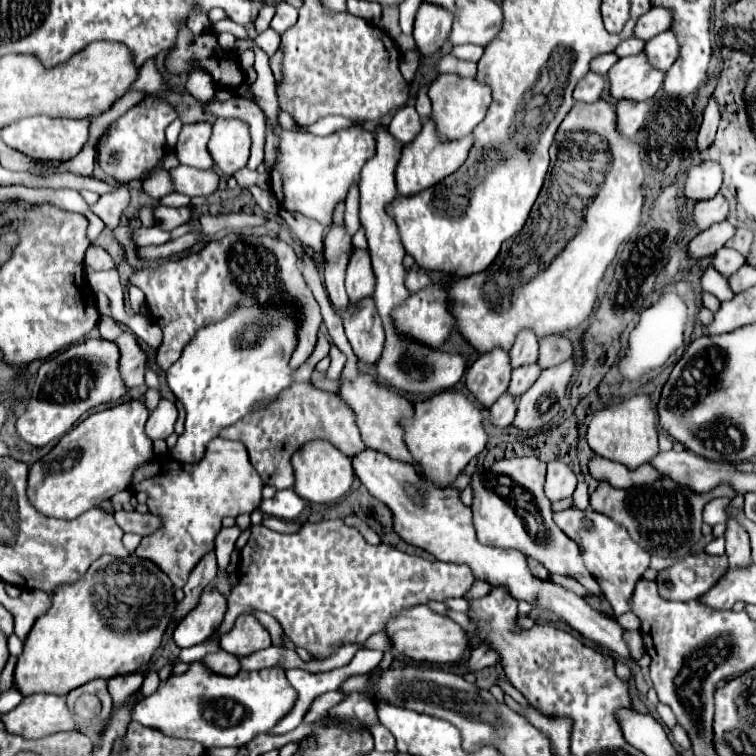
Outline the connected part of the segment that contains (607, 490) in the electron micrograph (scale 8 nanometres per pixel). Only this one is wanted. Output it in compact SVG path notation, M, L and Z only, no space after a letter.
M664 477L652 485L632 489L616 489L608 483L600 483L596 491L590 493L590 507L622 525L628 535L640 547L644 547L644 551L650 551L650 555L664 559L684 559L702 537L702 509L714 497L732 499L734 491L722 485L706 495L694 495L686 487L674 483L670 477Z

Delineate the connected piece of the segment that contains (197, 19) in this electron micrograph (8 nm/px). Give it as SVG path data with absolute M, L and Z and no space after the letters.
M204 11L192 13L190 19L188 19L188 29L190 29L194 35L200 35L200 31L208 31L208 29L210 29L208 15L206 15Z

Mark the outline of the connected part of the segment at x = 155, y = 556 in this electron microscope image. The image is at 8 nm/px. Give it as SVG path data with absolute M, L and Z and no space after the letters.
M212 439L212 443L208 443L206 447L206 455L200 463L180 463L176 459L172 459L170 455L166 457L158 457L158 459L150 459L150 463L146 463L144 467L136 469L136 475L132 475L132 483L128 485L128 489L132 493L140 493L144 491L148 495L148 511L152 515L158 515L162 519L162 525L158 527L156 533L142 537L142 543L136 549L136 555L142 559L152 559L152 563L156 563L170 579L174 579L174 587L182 589L186 583L184 581L190 571L196 567L196 563L214 549L214 537L222 527L222 519L224 517L238 517L240 513L252 513L254 509L258 509L260 501L262 501L262 487L264 481L260 479L260 475L256 473L256 469L250 465L248 461L248 453L246 447L238 441L228 441L228 439Z

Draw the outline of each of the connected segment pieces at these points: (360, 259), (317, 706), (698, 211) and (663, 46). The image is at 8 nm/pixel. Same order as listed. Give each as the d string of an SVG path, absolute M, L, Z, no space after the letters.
M354 249L348 263L348 273L346 273L346 293L350 301L358 303L362 297L370 297L374 291L374 285L376 285L376 277L372 275L368 251Z
M330 691L322 694L313 701L302 722L314 723L327 715L328 711L345 698L340 691Z
M716 195L714 199L708 201L698 201L692 211L694 227L698 231L704 231L714 223L724 221L726 217L728 217L728 201L722 195Z
M664 31L656 39L650 39L644 45L644 55L648 57L648 63L652 63L652 67L666 71L678 57L678 41L674 33Z

